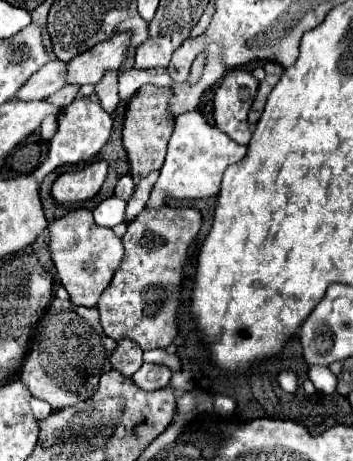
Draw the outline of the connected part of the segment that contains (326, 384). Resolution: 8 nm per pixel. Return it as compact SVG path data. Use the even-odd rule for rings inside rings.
M309 365L309 379L321 393L333 393L337 385L337 377L329 371L329 367L323 365Z

